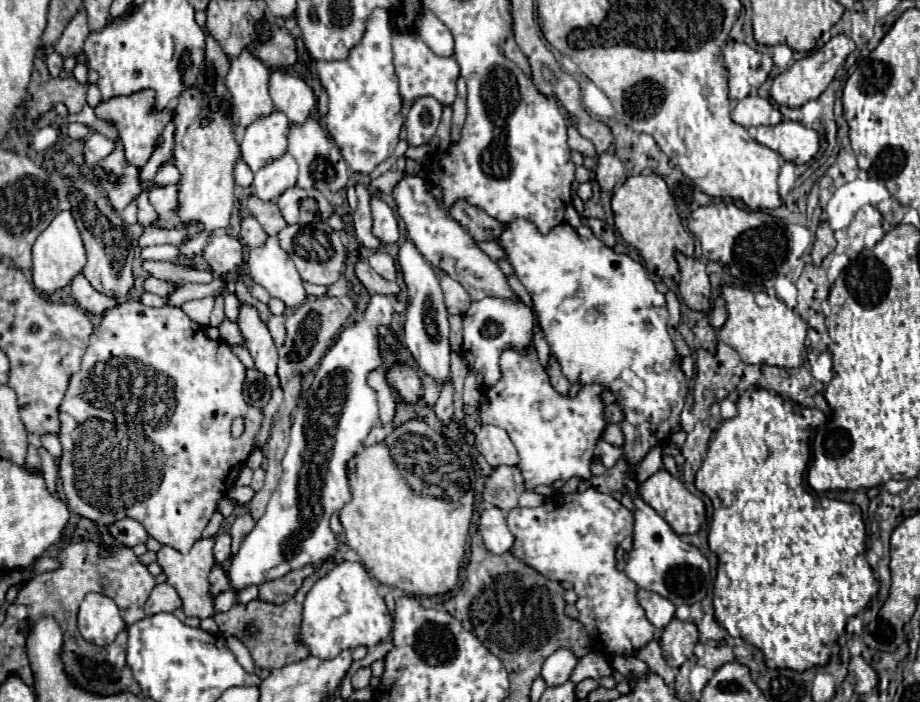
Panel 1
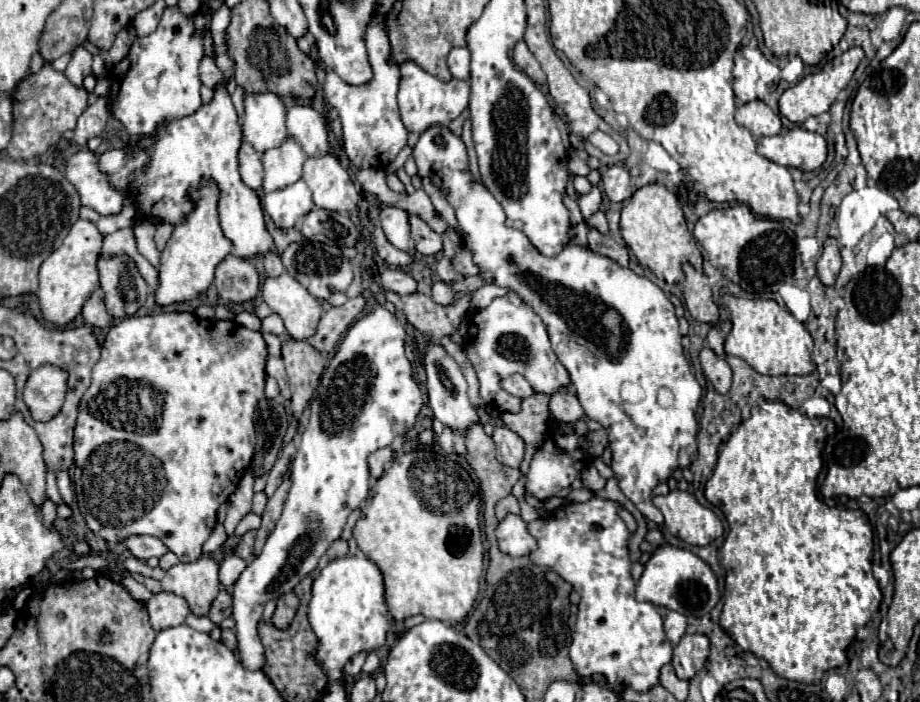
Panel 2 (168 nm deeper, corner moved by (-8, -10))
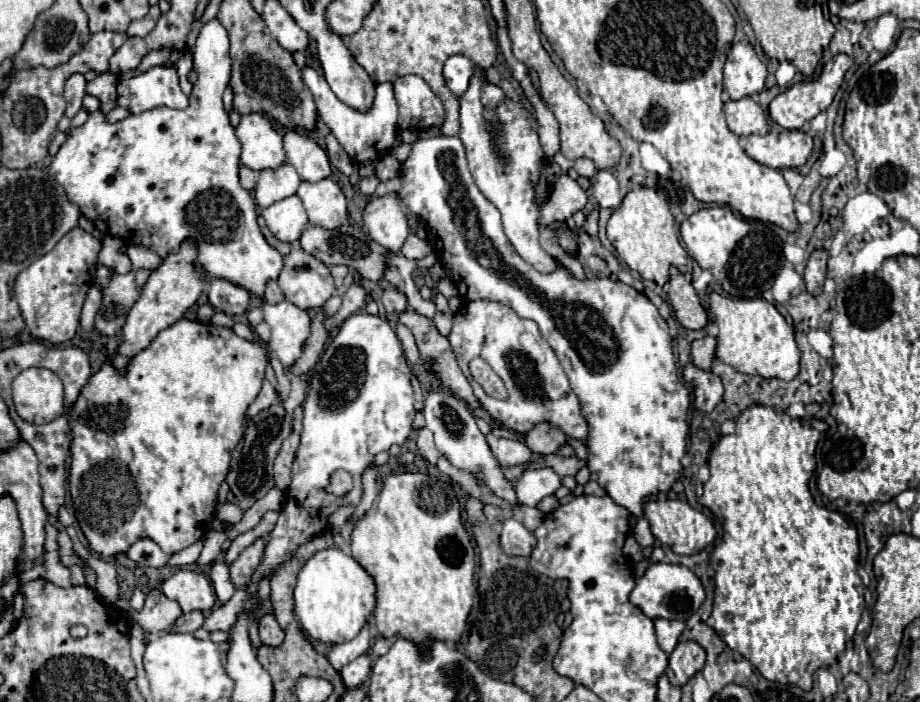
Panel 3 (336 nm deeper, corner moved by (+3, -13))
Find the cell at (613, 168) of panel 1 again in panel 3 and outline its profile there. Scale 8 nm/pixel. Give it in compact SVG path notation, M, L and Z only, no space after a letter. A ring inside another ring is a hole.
M598 171L590 177L592 183L592 197L598 201L600 207L618 207L622 203L622 195L618 191L618 181L610 171Z

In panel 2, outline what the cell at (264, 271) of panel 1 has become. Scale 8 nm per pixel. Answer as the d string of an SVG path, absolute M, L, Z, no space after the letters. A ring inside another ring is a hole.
M291 274L267 276L261 286L261 296L283 318L291 338L305 340L315 334L323 306Z

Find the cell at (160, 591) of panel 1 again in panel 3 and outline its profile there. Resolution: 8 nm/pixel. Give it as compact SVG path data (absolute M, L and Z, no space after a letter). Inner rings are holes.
M150 589L146 593L144 609L140 613L130 611L130 615L134 615L134 619L140 623L144 631L156 635L170 629L176 623L176 619L182 615L182 609L176 601L168 599L160 589Z

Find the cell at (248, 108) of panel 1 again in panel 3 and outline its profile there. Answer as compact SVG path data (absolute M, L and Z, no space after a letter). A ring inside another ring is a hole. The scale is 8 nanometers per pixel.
M262 113L244 115L236 137L242 143L242 165L252 171L276 169L284 165L284 145L282 135L272 129L270 121Z

